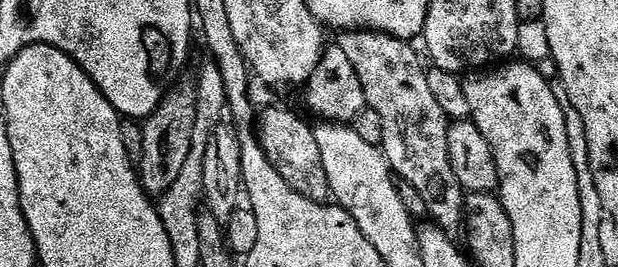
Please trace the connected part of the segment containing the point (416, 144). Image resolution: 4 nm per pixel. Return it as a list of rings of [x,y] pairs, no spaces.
[[[342,31],[339,44],[347,55],[347,60],[355,68],[355,76],[359,76],[359,84],[365,93],[365,105],[368,109],[379,112],[379,120],[383,120],[383,140],[380,151],[389,162],[389,169],[402,183],[406,182],[411,189],[417,190],[425,210],[430,214],[432,225],[445,231],[450,236],[462,233],[467,209],[467,194],[461,189],[459,180],[451,168],[449,155],[450,119],[446,118],[443,108],[439,108],[439,100],[435,100],[431,92],[431,84],[427,84],[426,67],[421,67],[417,54],[408,41],[392,37],[390,34],[373,31]]]

